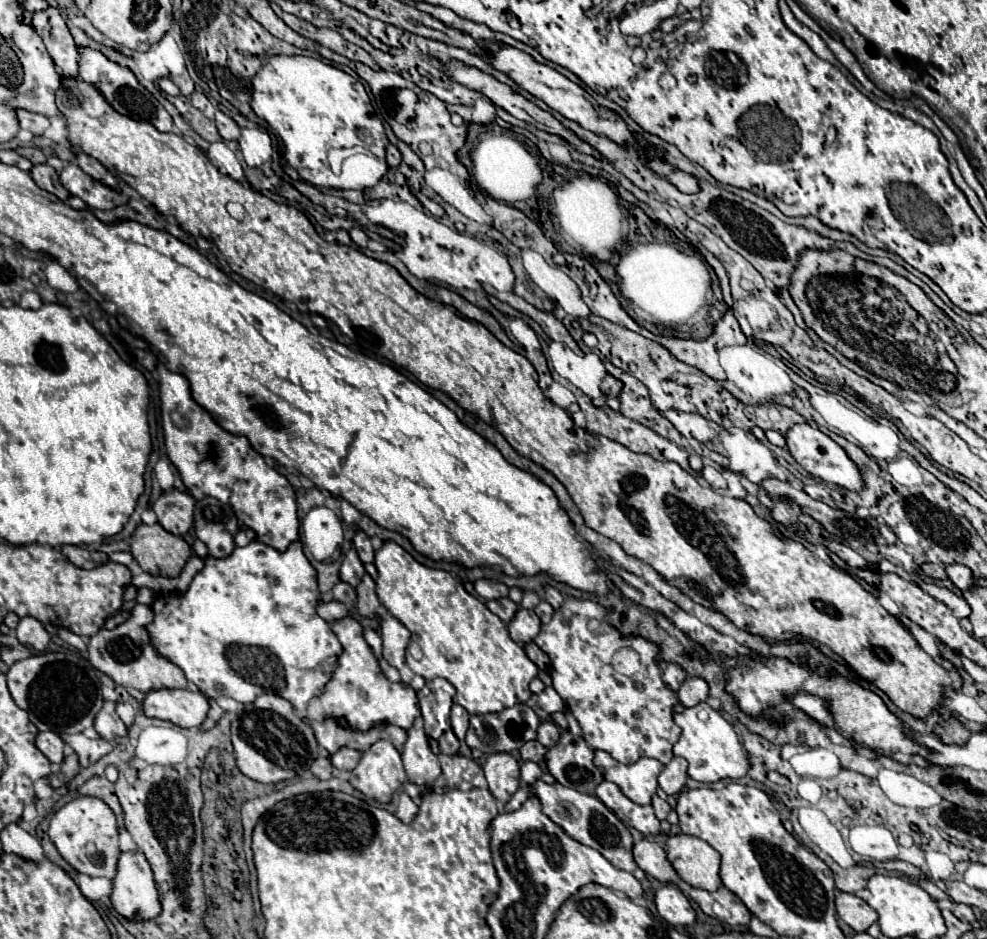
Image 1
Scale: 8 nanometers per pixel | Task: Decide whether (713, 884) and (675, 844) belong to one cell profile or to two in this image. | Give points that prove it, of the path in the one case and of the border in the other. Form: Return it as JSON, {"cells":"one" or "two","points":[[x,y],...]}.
{"cells":"one","points":[[695,860]]}

